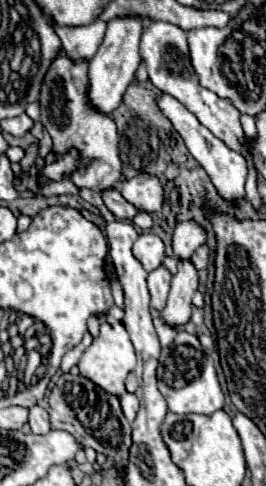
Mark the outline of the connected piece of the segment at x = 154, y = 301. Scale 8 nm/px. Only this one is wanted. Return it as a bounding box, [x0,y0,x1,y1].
[147,265,171,311]

